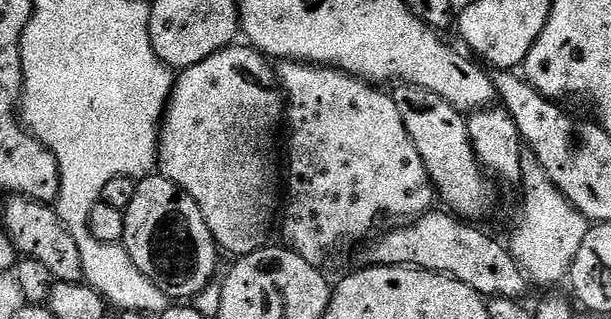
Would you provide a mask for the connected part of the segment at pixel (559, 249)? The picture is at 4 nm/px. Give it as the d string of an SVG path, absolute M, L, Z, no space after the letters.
M530 152L520 153L519 181L523 186L523 211L515 222L509 249L513 260L532 283L555 286L571 273L571 265L585 240L589 219L549 180L545 168Z

